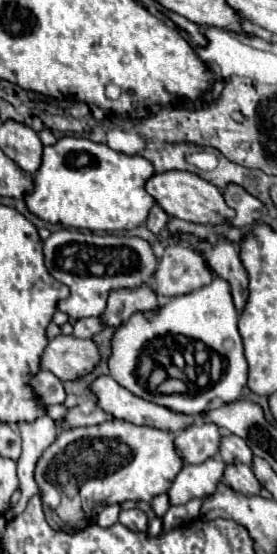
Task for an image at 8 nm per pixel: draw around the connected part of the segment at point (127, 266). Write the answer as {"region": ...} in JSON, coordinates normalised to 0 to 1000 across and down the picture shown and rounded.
{"region":[[[217,413],[159,435],[159,464],[181,496],[253,518],[253,536],[209,547],[209,558],[260,576],[368,572],[397,525],[498,522],[542,507],[542,489],[563,489],[570,464],[549,442],[505,428],[455,424],[347,424],[282,413]]]}

